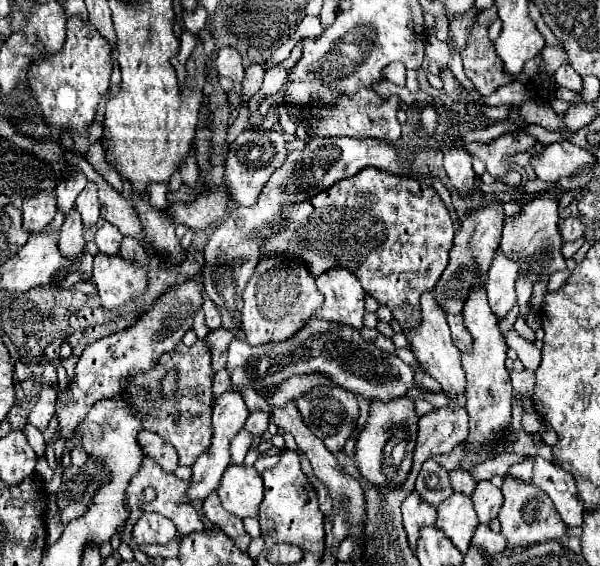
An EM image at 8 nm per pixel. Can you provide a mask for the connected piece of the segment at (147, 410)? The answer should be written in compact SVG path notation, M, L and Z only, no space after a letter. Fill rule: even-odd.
M196 340L196 344L190 348L180 342L176 350L162 354L152 370L136 374L132 384L122 390L122 398L128 398L128 404L134 404L136 410L144 414L144 428L156 432L160 438L164 438L164 442L176 448L178 462L182 466L192 466L196 458L212 444L212 378L214 370L206 342ZM170 370L178 372L178 390L172 396L164 396L160 390L160 380L164 378L164 372Z

